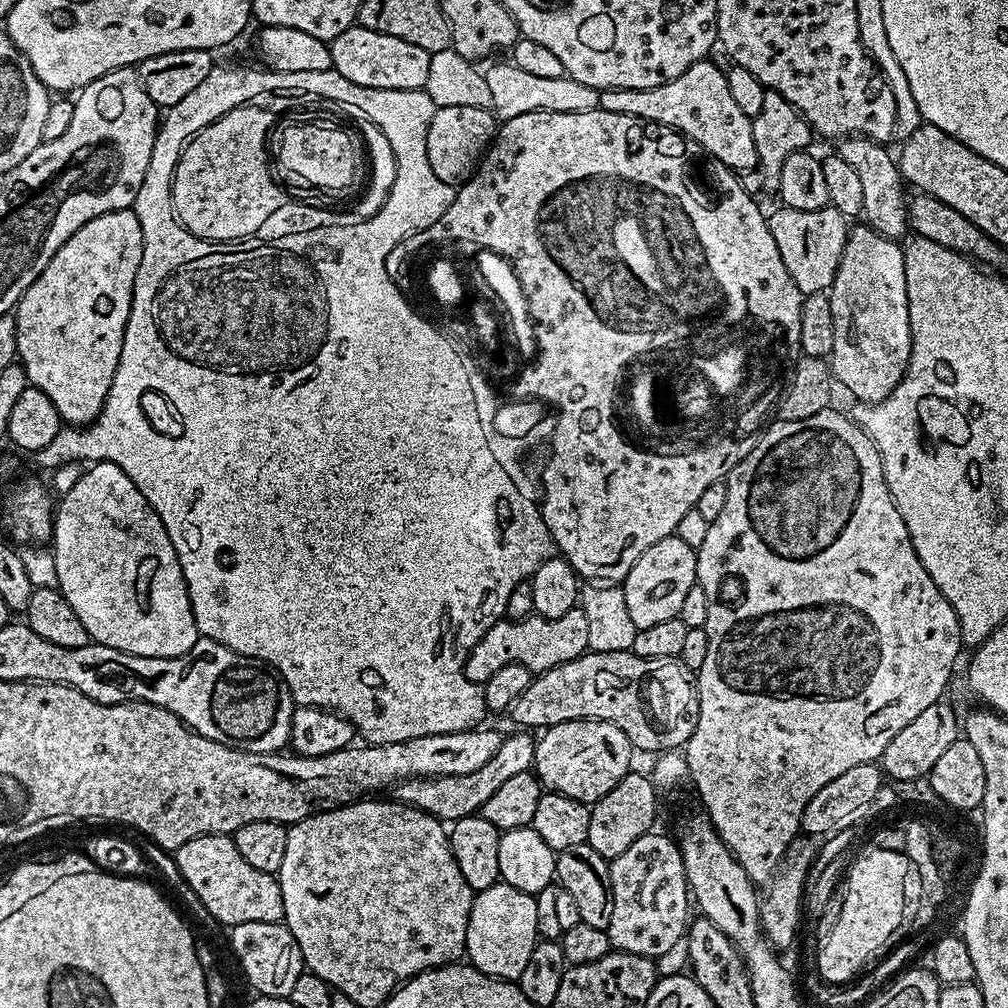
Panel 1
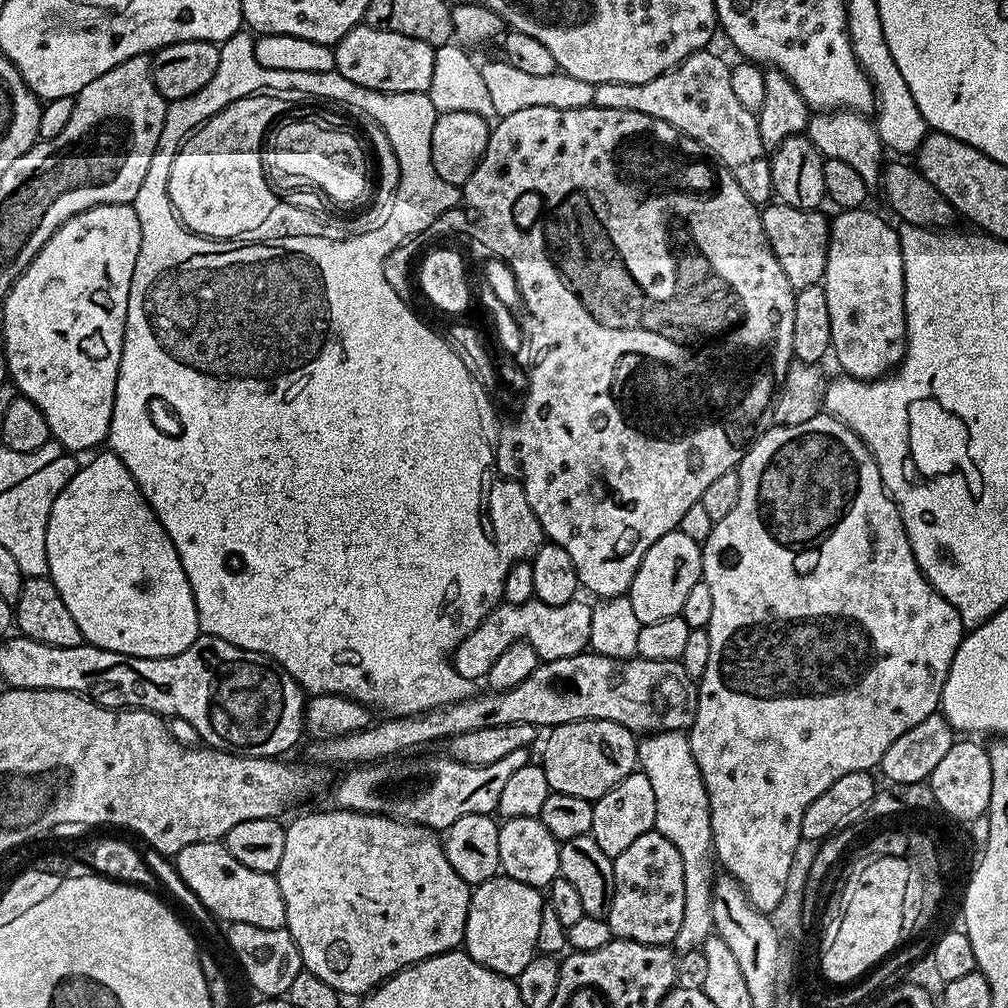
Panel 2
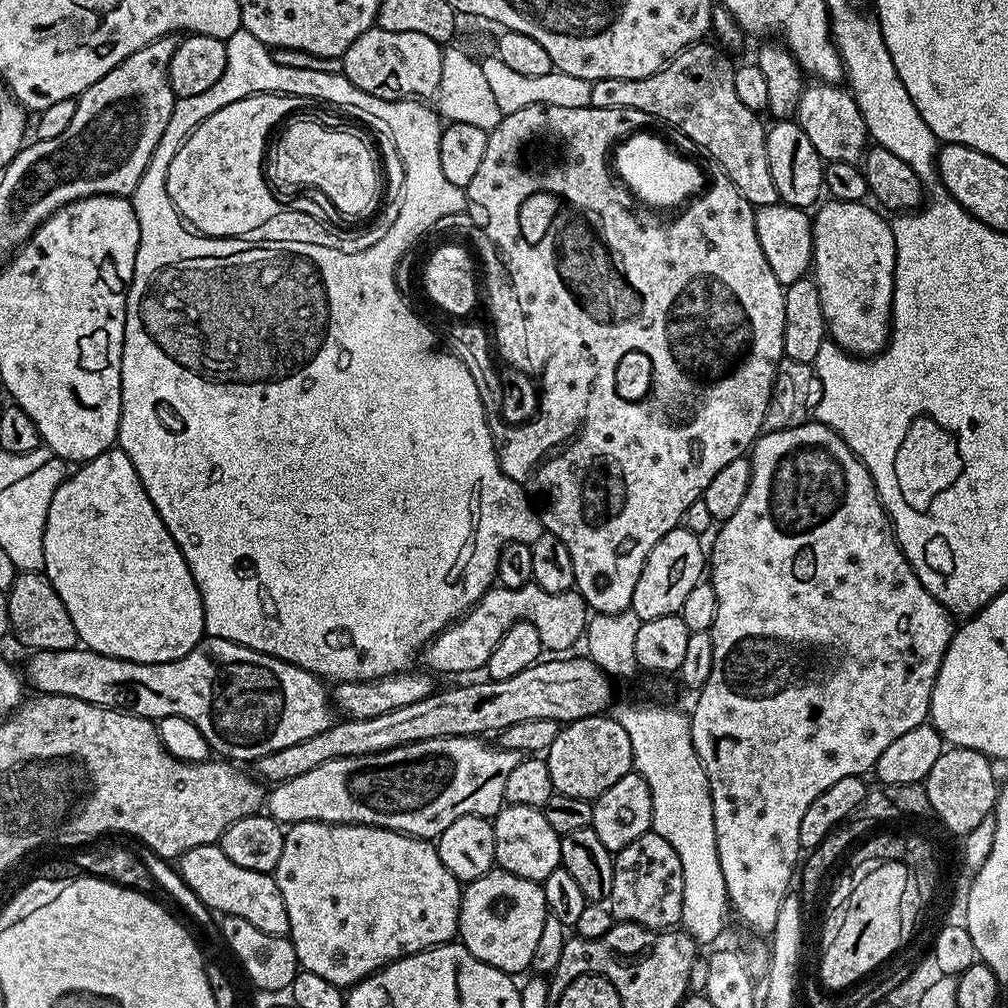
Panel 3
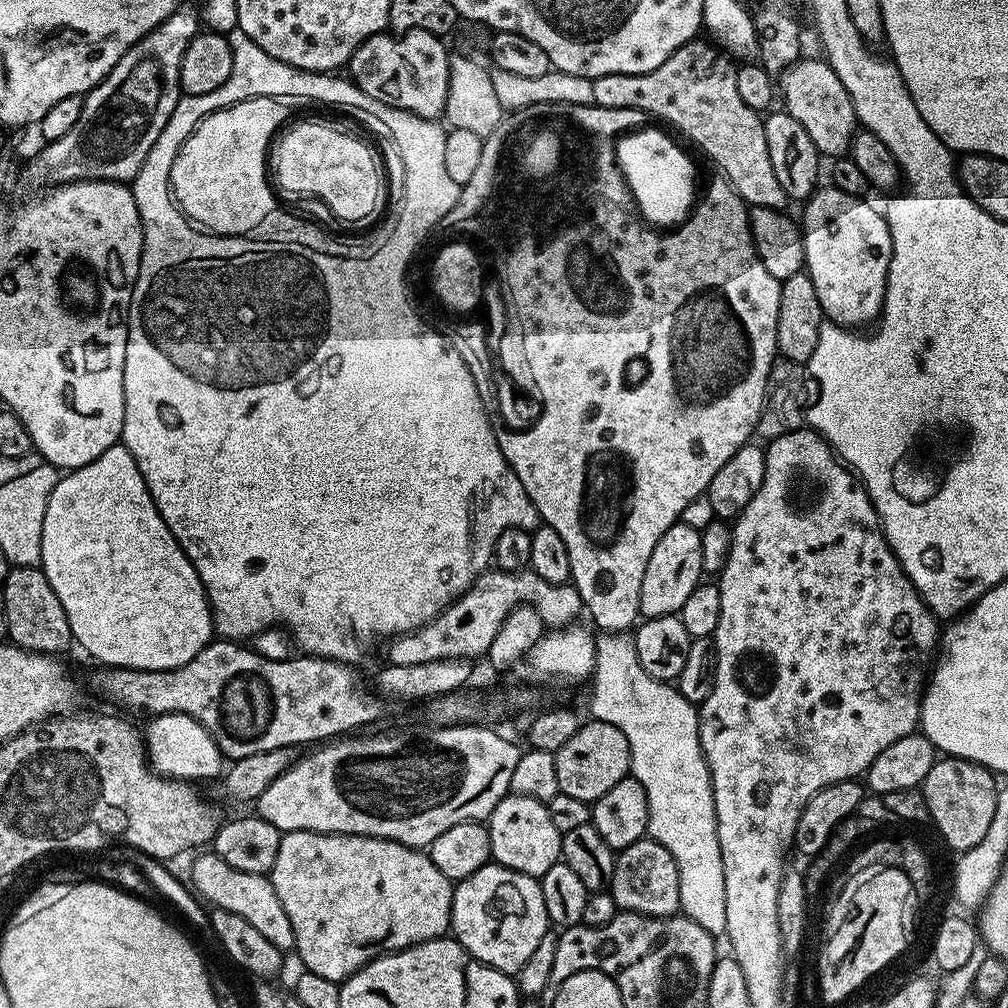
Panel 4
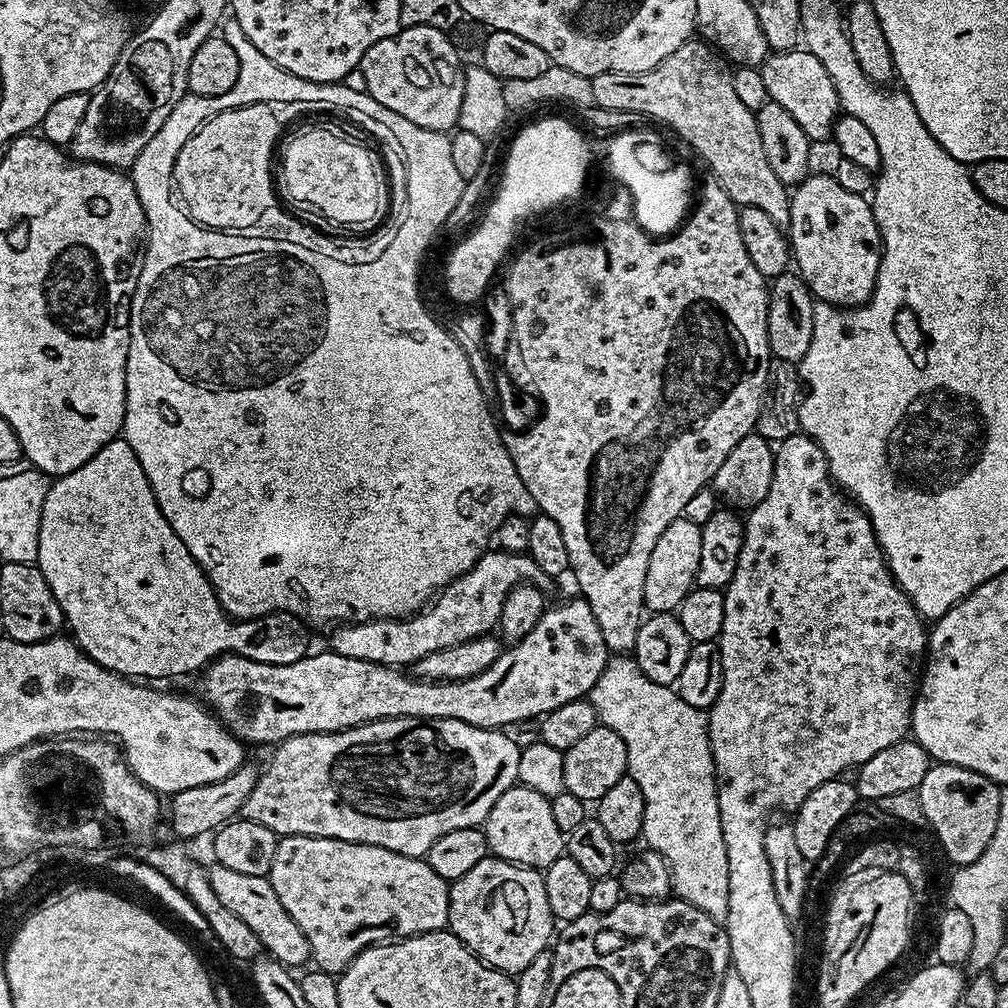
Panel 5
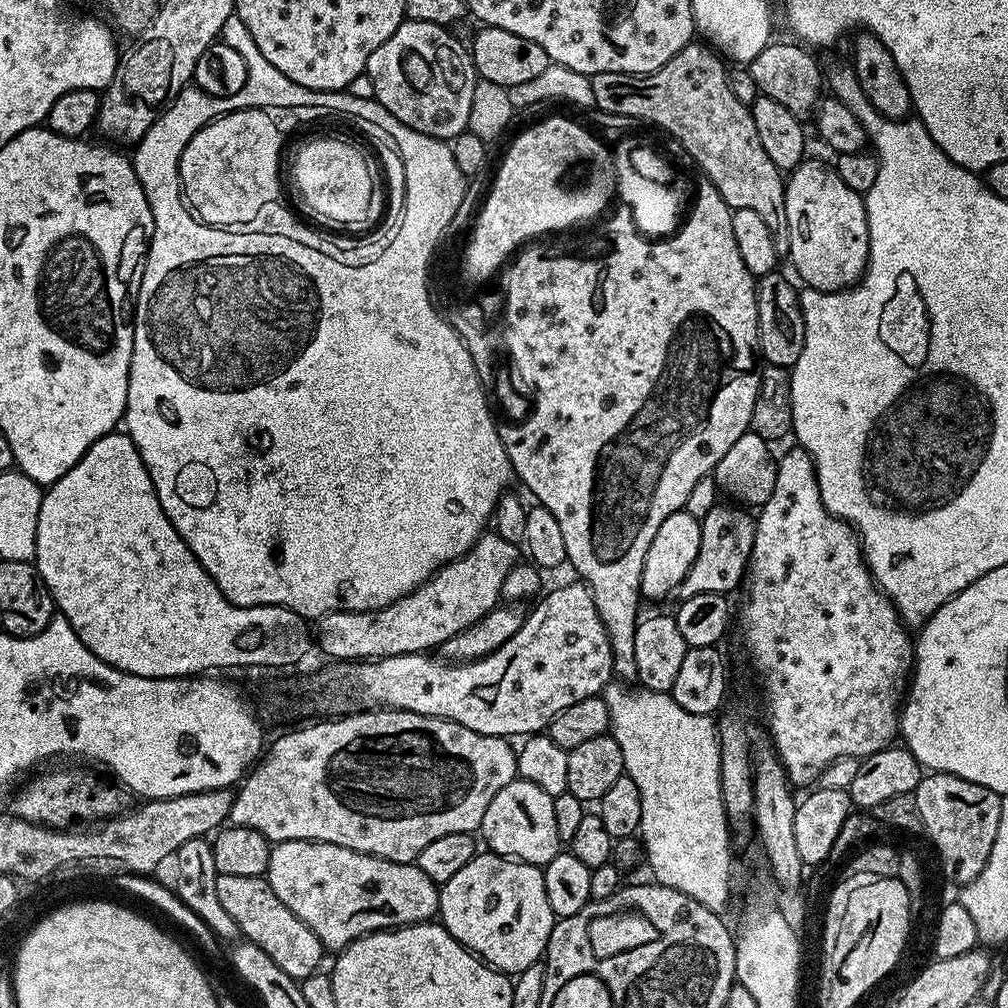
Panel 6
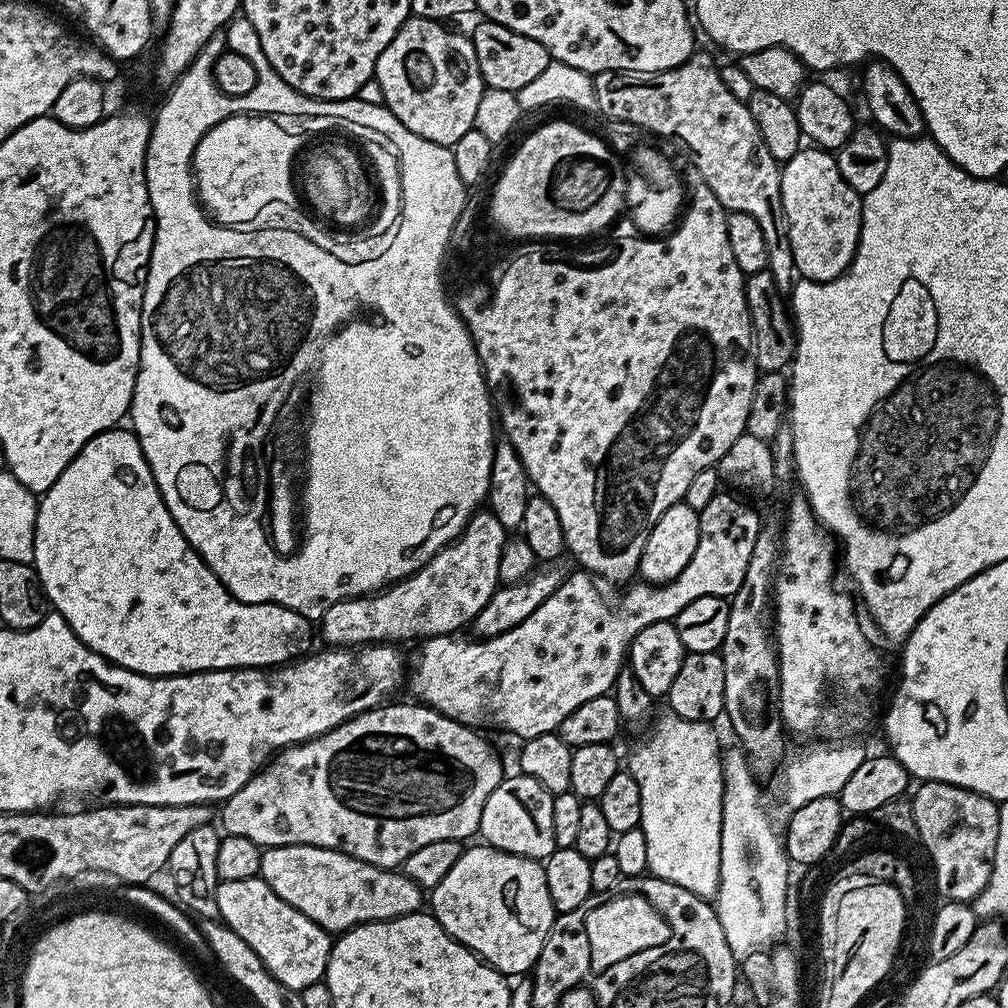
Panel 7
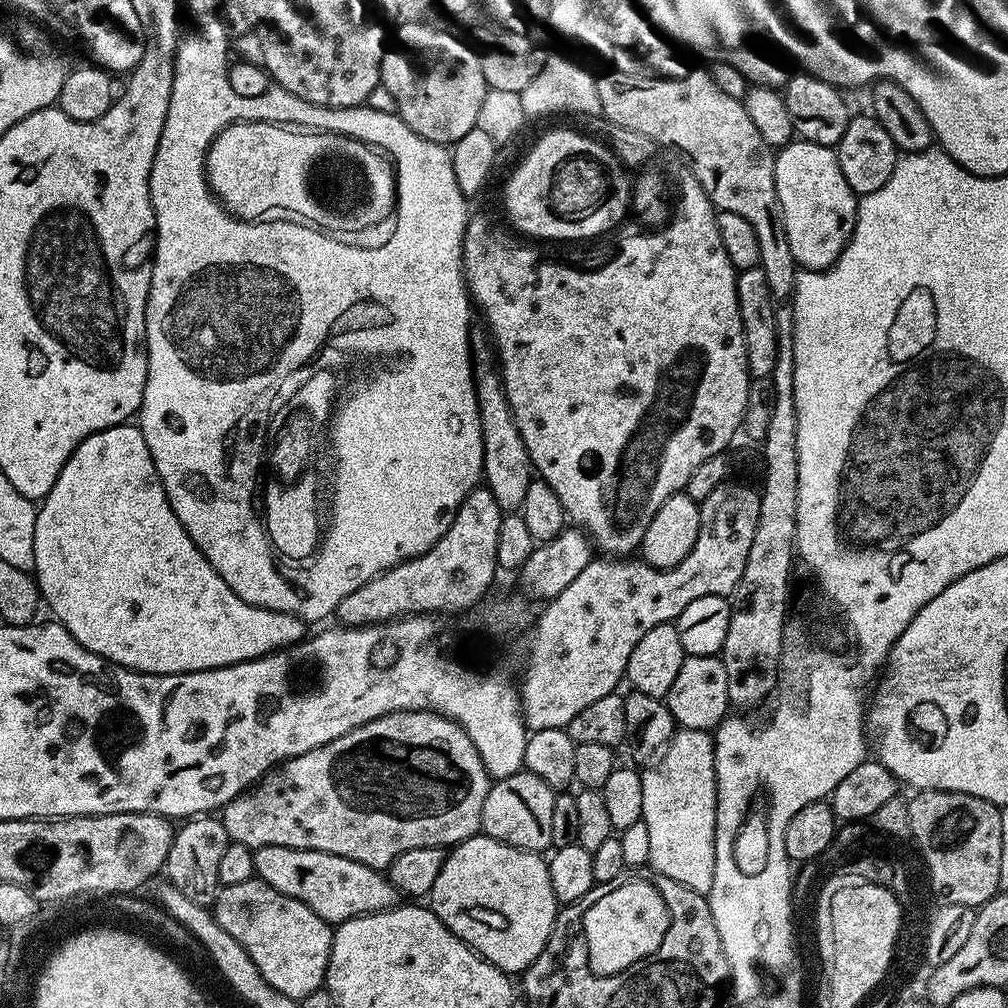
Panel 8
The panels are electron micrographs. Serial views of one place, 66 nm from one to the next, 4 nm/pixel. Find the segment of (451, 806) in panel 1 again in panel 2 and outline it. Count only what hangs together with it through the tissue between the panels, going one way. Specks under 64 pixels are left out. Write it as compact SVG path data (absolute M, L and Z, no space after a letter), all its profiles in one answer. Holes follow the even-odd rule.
M519 748L514 750L514 754L506 754L506 758L498 758L498 762L490 762L489 764L463 764L452 759L447 754L441 756L416 756L420 754L412 754L407 758L392 758L387 762L375 762L365 764L363 766L352 766L347 769L348 772L336 784L336 801L335 807L349 808L351 812L373 812L379 816L392 816L395 820L404 820L408 824L421 824L424 828L433 830L447 830L454 822L458 822L458 818L466 818L466 814L492 814L496 812L498 806L498 797L502 795L502 789L506 786L506 781L510 778L510 774L514 774L514 770L522 770L524 764L529 763L529 749Z

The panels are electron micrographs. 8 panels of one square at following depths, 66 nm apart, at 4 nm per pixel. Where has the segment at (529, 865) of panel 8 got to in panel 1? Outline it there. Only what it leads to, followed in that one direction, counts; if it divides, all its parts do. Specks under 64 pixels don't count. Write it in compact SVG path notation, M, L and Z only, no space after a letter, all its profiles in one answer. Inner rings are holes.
M497 882L472 898L470 922L466 926L466 956L473 968L495 980L519 981L530 950L538 939L538 906L536 897L503 882Z

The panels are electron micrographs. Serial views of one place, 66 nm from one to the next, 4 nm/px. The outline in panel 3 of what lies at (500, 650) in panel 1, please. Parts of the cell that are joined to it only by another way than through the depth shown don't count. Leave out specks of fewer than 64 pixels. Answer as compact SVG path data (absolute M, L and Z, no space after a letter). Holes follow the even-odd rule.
M527 584L517 588L501 588L493 586L476 605L461 616L456 623L442 629L433 640L428 641L422 649L423 667L429 673L436 672L476 672L487 669L490 654L494 654L494 646L502 642L502 634L510 630L518 622L530 622L534 630L538 630L538 638L549 653L564 654L580 640L580 635L590 624L588 603L578 591L550 594L550 590L542 590L537 584Z

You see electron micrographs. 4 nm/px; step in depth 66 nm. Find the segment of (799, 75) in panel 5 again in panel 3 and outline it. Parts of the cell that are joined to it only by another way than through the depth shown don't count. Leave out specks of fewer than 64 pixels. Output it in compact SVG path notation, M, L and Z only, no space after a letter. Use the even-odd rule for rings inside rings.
M812 82L805 87L795 119L806 130L814 150L818 150L821 160L827 162L850 162L859 165L870 144L868 127L862 118L862 110L847 87L823 82Z

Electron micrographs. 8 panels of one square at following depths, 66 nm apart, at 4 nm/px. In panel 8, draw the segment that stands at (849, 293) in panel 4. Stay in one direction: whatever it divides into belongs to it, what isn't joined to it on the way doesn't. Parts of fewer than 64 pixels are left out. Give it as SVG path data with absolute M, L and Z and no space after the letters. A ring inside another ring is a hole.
M796 138L779 149L775 158L774 186L780 203L780 217L786 230L786 242L790 242L790 254L794 254L801 269L821 272L840 257L852 236L858 197L850 190L850 182L846 182L846 177L842 175L842 166L838 166L835 147L827 148L809 140Z

